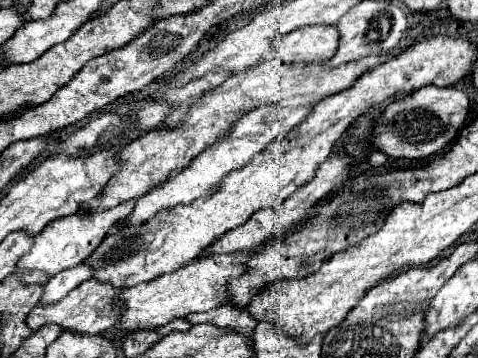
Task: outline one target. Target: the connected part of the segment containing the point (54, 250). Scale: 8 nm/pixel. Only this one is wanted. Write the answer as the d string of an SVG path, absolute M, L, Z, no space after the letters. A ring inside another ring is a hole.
M126 201L120 203L118 207L94 213L94 211L78 211L74 215L66 215L62 219L54 219L52 223L48 223L42 233L38 233L38 237L34 237L34 247L30 253L26 253L20 261L18 261L18 273L28 273L24 275L24 281L34 281L34 283L46 283L52 275L74 267L78 263L82 263L86 257L90 257L94 253L94 249L102 243L102 239L106 237L108 229L112 225L116 225L118 221L122 221L126 215L130 215L130 211L134 209L134 201Z

